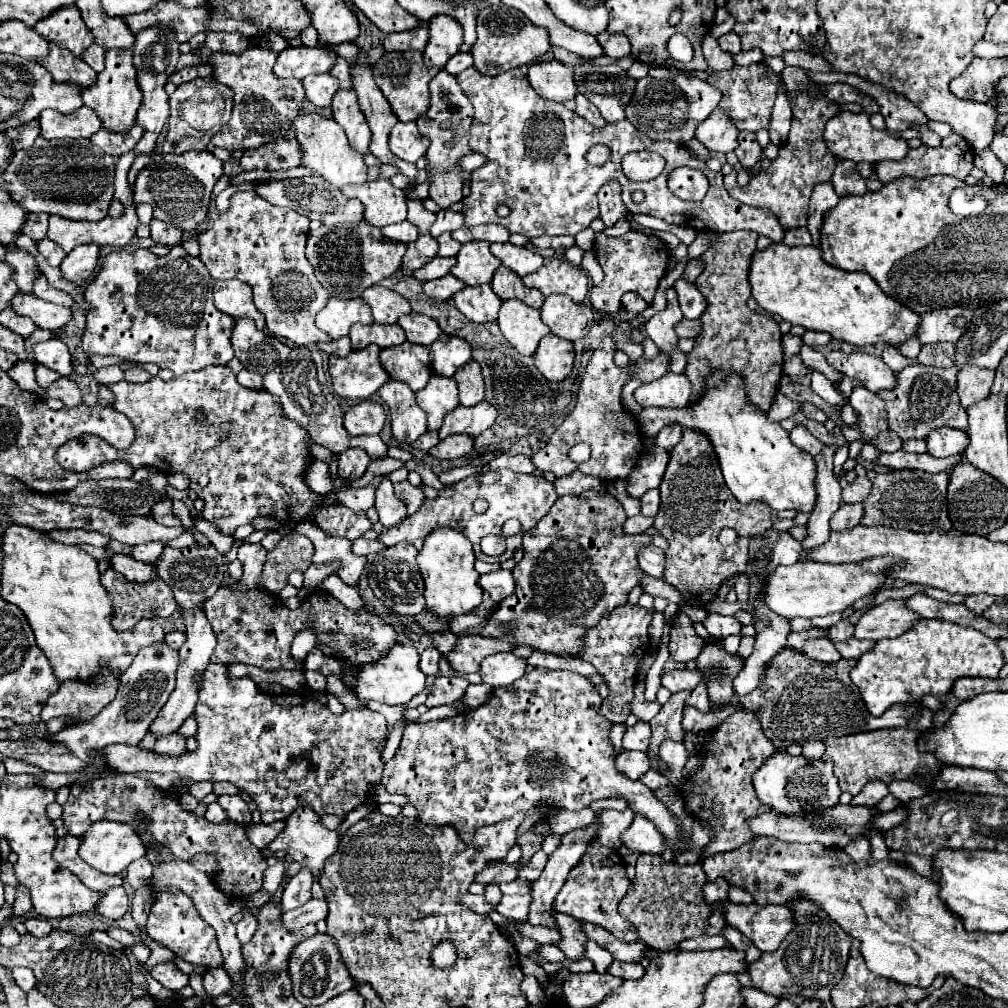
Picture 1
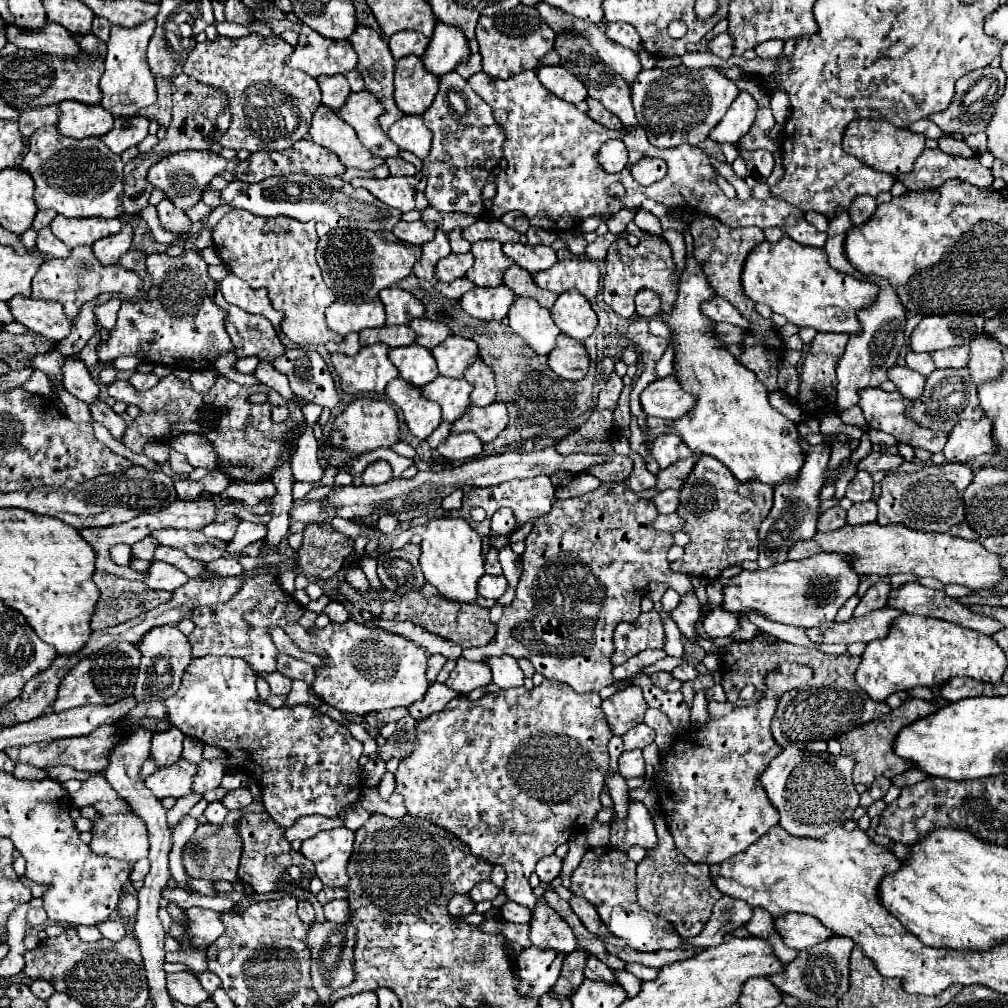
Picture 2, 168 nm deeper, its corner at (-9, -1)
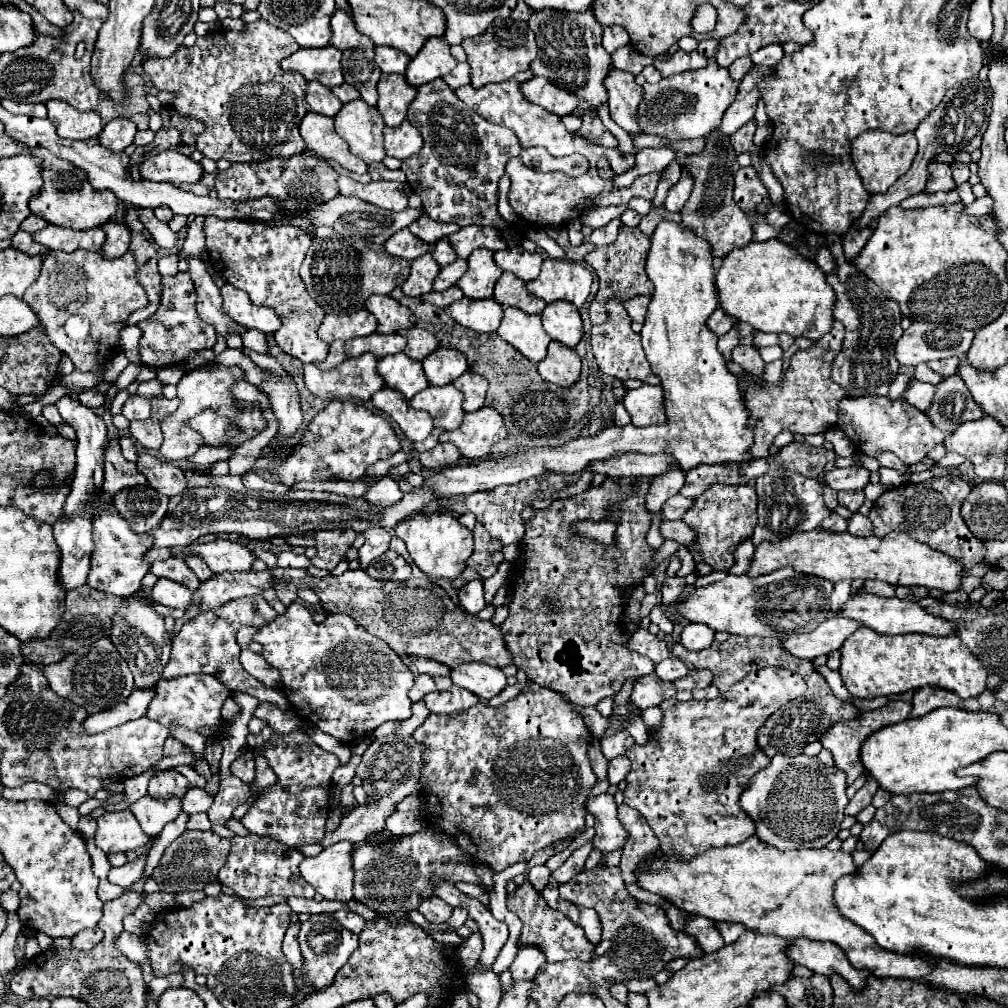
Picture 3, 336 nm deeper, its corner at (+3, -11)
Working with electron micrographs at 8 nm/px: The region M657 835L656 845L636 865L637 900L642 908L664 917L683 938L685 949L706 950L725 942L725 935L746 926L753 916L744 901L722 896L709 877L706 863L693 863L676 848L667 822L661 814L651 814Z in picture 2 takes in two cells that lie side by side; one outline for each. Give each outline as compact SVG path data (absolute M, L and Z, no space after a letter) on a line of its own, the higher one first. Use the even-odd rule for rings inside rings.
M651 814L657 835L656 845L646 849L646 856L636 865L637 900L642 908L664 917L683 941L699 935L707 925L722 894L709 877L706 863L693 863L676 848L667 822L661 814Z
M723 896L714 904L711 917L703 931L683 941L685 949L706 950L725 942L725 935L742 926L746 926L753 916L752 908L744 901L733 897Z

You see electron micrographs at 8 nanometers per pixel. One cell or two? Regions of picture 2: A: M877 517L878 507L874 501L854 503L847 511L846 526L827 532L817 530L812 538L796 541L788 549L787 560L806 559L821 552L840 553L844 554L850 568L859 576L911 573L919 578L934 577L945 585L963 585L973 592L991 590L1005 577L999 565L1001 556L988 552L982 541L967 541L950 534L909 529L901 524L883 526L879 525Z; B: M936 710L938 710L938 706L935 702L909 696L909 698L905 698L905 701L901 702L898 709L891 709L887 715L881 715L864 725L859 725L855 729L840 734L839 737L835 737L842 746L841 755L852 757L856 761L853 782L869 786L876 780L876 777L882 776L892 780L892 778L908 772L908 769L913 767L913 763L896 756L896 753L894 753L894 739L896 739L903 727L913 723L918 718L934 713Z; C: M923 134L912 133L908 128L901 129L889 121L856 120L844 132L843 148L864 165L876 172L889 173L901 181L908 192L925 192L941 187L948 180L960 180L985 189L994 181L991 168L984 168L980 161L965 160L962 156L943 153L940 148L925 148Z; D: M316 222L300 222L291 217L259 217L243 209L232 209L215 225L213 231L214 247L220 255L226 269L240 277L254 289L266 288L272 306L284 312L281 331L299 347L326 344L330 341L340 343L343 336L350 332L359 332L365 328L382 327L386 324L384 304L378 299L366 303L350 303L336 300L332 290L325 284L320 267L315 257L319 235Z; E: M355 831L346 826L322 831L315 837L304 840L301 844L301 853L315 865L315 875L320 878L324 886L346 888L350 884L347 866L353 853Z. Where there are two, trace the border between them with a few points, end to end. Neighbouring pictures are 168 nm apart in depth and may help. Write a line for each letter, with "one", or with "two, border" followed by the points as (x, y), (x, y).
A: two, border (876, 522), (861, 524), (847, 524)
B: one
C: two, border (924, 147), (915, 159), (911, 170), (896, 177)
D: two, border (336, 300), (325, 310), (324, 315), (326, 324), (342, 336)
E: one

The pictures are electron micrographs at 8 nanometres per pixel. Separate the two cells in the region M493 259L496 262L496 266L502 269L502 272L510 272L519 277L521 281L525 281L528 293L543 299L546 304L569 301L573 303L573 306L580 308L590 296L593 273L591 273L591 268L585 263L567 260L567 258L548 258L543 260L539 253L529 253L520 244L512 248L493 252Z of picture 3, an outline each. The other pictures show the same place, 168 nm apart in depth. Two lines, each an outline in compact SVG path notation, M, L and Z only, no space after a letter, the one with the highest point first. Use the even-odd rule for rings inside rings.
M520 244L493 252L493 259L502 272L510 272L525 283L538 277L543 263L539 253L529 253Z
M548 258L543 260L538 277L525 283L526 290L546 304L569 301L580 308L590 296L592 274L585 263Z

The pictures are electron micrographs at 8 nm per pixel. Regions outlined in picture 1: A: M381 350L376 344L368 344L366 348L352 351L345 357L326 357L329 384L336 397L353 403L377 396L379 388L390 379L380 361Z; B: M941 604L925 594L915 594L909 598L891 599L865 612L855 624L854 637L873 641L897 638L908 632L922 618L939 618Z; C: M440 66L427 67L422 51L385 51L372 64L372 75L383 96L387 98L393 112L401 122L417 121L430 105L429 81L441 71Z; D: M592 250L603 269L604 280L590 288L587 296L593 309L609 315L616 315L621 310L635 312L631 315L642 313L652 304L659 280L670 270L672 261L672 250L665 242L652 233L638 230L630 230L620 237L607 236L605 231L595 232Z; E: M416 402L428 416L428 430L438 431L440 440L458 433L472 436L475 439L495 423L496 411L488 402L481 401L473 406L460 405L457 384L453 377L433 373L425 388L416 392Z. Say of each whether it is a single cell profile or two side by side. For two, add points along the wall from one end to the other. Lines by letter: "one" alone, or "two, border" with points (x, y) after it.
A: one
B: two, border (907, 598), (906, 604), (922, 616)
C: one
D: two, border (647, 305), (636, 293), (627, 291), (620, 298), (622, 309)
E: two, border (460, 405), (455, 406), (443, 417), (440, 428), (437, 430)

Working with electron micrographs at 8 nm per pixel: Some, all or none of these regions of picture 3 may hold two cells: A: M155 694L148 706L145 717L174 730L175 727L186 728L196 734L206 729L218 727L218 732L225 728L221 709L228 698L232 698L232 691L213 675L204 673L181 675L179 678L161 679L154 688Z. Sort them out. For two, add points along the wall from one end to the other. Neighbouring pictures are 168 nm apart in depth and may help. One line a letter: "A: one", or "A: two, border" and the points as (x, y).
A: one

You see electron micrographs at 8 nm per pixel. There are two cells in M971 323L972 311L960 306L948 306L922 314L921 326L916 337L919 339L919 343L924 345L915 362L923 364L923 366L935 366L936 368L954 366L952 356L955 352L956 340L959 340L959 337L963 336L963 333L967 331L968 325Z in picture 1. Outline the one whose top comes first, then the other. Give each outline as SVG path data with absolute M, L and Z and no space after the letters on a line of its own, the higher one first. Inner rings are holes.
M948 306L921 315L916 337L921 344L954 342L963 336L972 323L972 311L960 306Z
M938 342L935 344L926 344L921 348L916 363L923 366L935 366L936 368L949 368L954 366L952 356L955 352L956 343Z

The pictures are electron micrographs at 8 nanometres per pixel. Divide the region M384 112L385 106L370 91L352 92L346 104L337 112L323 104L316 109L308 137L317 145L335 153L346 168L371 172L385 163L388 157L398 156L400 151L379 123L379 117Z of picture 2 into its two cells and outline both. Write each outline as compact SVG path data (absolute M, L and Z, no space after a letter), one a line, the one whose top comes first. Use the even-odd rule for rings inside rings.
M368 90L350 93L346 104L337 111L338 116L356 131L364 147L382 160L398 156L400 151L379 123L384 112L385 106Z
M321 104L314 112L308 137L317 145L335 153L346 168L371 172L385 163L385 160L364 147L356 131L326 105Z

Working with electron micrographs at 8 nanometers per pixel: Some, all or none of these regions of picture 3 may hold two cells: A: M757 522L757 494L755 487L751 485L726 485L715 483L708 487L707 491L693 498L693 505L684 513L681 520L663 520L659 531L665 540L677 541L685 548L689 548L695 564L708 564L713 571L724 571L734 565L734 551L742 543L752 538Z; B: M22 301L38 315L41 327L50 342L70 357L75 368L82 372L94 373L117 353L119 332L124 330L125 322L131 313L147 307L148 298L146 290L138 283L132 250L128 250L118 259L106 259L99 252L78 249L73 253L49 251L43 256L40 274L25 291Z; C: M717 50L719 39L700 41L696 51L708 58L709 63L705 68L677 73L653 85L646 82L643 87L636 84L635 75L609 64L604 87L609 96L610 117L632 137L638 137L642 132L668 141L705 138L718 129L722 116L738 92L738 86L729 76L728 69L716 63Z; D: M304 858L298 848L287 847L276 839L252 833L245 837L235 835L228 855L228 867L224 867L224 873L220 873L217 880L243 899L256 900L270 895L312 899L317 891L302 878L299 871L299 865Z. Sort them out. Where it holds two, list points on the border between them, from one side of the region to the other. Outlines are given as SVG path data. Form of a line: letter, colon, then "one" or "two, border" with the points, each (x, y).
A: two, border (681, 520), (694, 532), (694, 540), (689, 547)
B: one
C: two, border (643, 87), (642, 100), (636, 110), (638, 126), (641, 131)
D: one

